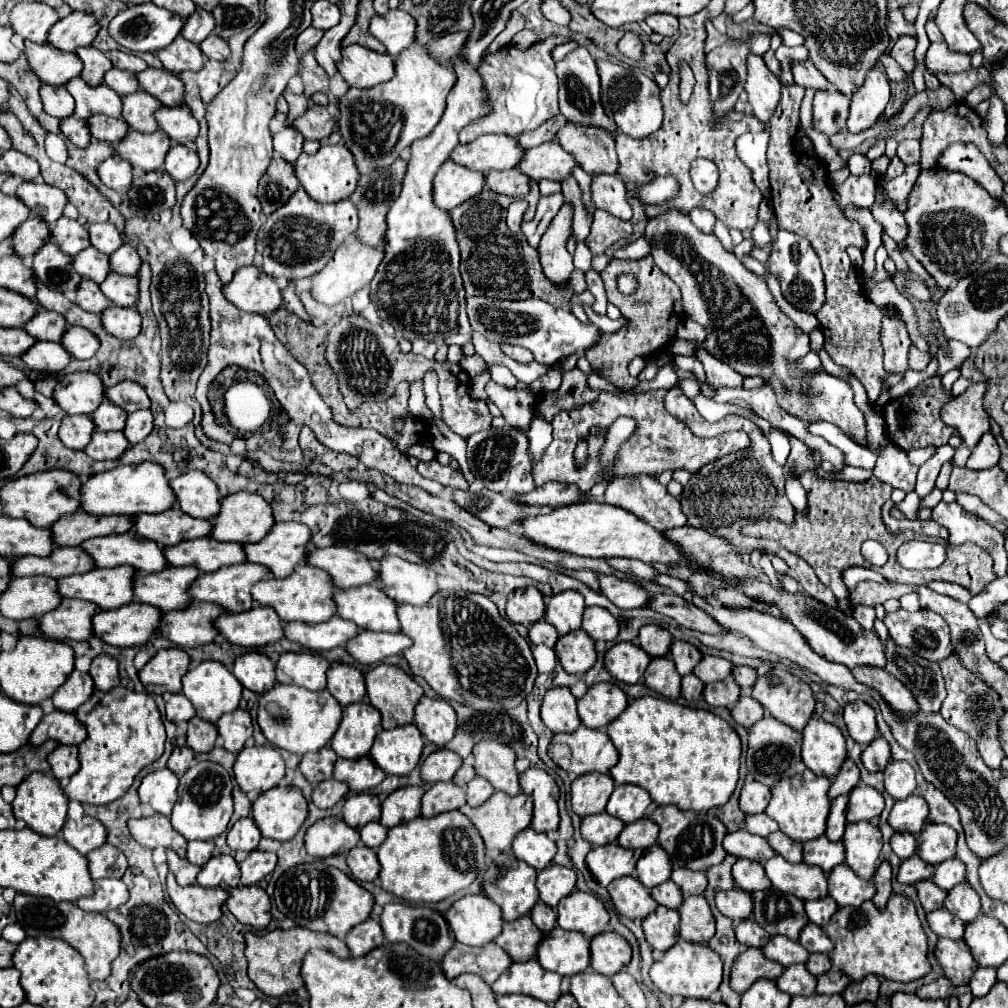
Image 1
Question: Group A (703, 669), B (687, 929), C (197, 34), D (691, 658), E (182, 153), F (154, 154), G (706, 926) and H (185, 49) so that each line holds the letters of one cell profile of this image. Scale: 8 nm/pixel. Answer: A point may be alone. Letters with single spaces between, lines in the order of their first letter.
A
B G
C
D
E
F
H

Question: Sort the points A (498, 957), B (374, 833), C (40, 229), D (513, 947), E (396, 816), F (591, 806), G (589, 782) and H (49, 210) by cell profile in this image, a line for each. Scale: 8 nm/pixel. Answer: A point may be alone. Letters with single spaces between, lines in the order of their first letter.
A
B
C
D
E
F G
H

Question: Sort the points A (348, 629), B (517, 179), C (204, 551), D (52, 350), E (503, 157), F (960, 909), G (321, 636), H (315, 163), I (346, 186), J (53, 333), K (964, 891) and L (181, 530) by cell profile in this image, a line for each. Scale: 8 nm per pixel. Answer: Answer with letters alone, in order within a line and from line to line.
A G
B
C
D
E
F K
H I
J
L

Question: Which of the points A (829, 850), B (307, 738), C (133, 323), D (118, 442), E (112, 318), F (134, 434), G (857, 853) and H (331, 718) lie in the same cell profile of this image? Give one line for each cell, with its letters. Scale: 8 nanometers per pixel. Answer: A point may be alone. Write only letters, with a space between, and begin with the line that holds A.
A
B H
C E
D
F
G

